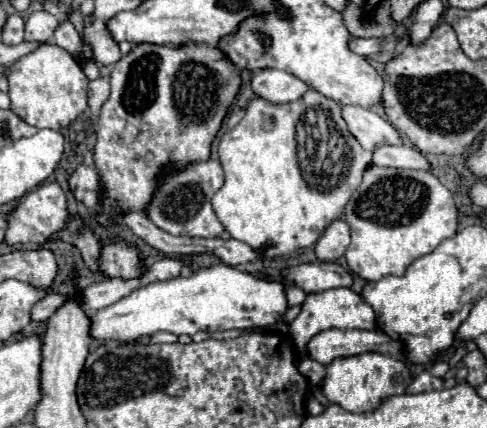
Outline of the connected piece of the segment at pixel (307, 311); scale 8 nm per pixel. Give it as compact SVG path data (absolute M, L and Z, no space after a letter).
M334 288L328 292L316 292L316 294L308 294L304 304L302 304L302 312L290 322L290 336L298 348L300 354L308 354L308 342L330 328L340 328L340 330L378 330L382 328L376 320L376 314L372 310L372 306L352 288Z

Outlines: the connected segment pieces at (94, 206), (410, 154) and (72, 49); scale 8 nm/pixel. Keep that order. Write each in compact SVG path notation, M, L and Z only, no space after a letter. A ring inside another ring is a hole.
M80 164L72 172L68 184L78 202L88 206L90 210L98 210L98 206L100 206L100 174L96 168Z
M380 146L374 152L372 164L376 166L390 166L390 168L408 168L408 170L424 170L430 172L432 164L422 156L416 148L404 146Z
M64 20L58 24L58 28L54 30L54 42L62 48L66 48L70 54L74 54L76 58L82 58L82 38L76 32L76 28Z

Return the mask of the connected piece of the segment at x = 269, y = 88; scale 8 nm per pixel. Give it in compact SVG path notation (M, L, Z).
M262 70L252 76L252 90L274 104L286 104L302 98L310 86L284 70Z

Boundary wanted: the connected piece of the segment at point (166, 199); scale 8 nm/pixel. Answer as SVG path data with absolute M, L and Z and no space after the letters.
M216 160L190 164L184 172L172 174L170 178L166 178L160 184L152 204L148 206L148 218L158 228L162 228L162 230L166 230L168 234L174 234L174 236L216 238L216 236L220 236L224 226L216 218L216 214L210 206L210 200L216 194L216 190L222 188L222 184L224 184L224 172L222 172L222 166Z

